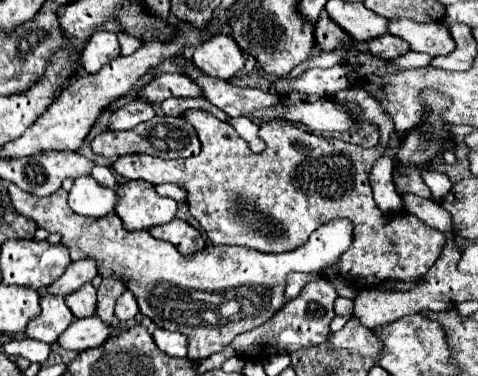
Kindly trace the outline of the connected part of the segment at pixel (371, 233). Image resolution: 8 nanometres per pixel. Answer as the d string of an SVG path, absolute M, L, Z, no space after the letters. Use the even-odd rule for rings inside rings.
M190 110L190 114L182 114L182 120L190 122L198 134L202 144L198 156L166 160L148 154L129 154L120 156L114 168L126 180L146 180L152 184L172 182L182 186L190 214L206 230L212 244L238 244L260 252L290 252L304 246L320 224L332 218L350 218L354 222L354 244L342 254L338 272L350 282L356 282L356 288L360 288L360 282L372 288L388 278L410 282L412 278L424 276L438 260L446 244L444 234L424 226L424 222L406 210L390 220L384 220L384 214L378 210L368 174L384 154L380 146L362 148L270 120L259 128L266 150L254 154L228 122L212 114ZM252 210L262 216L262 228L242 222ZM266 218L272 218L274 226L266 224Z

